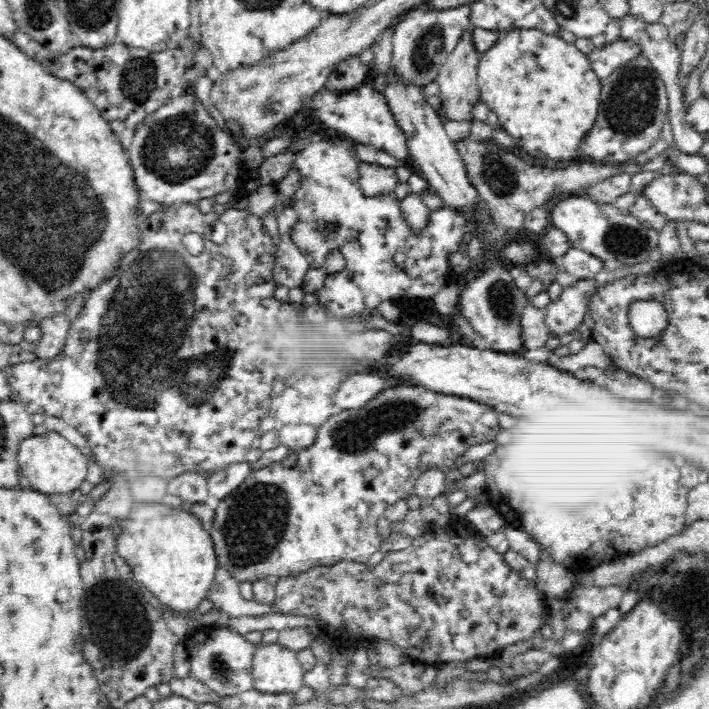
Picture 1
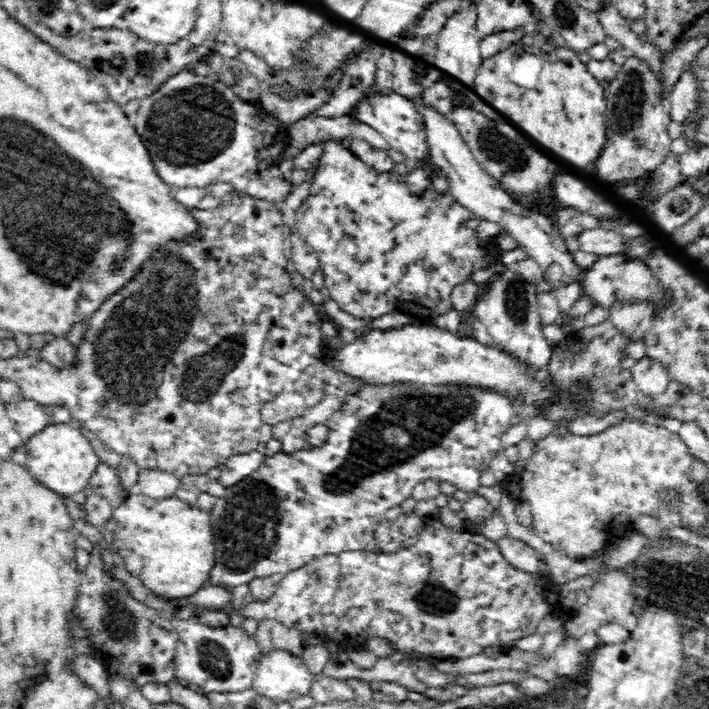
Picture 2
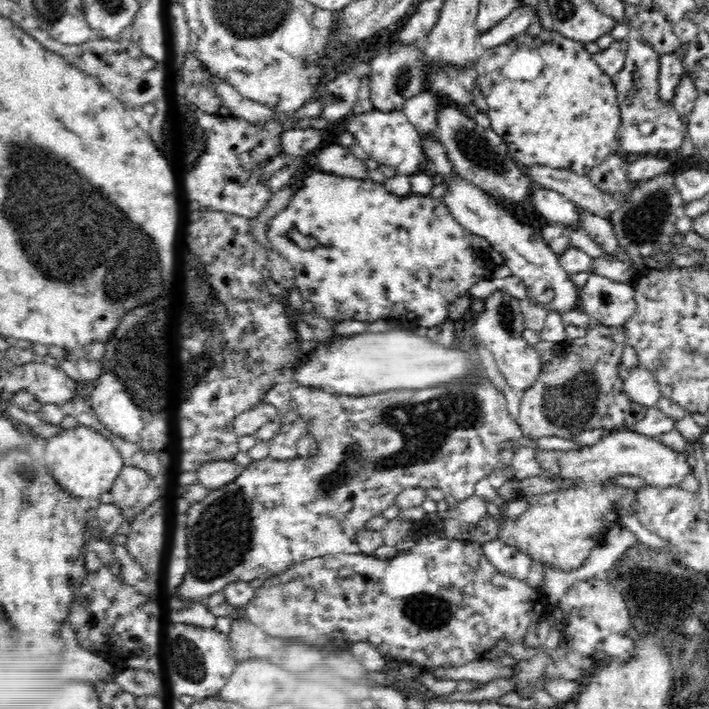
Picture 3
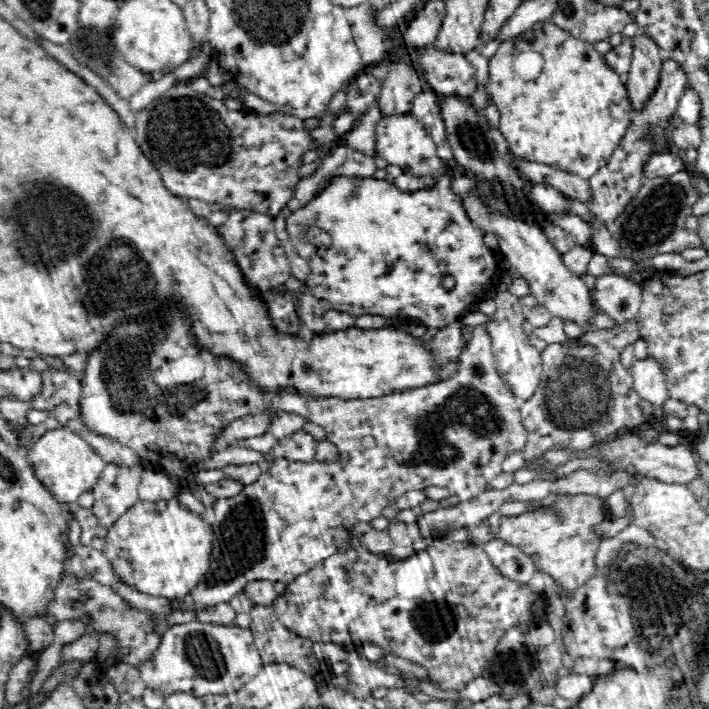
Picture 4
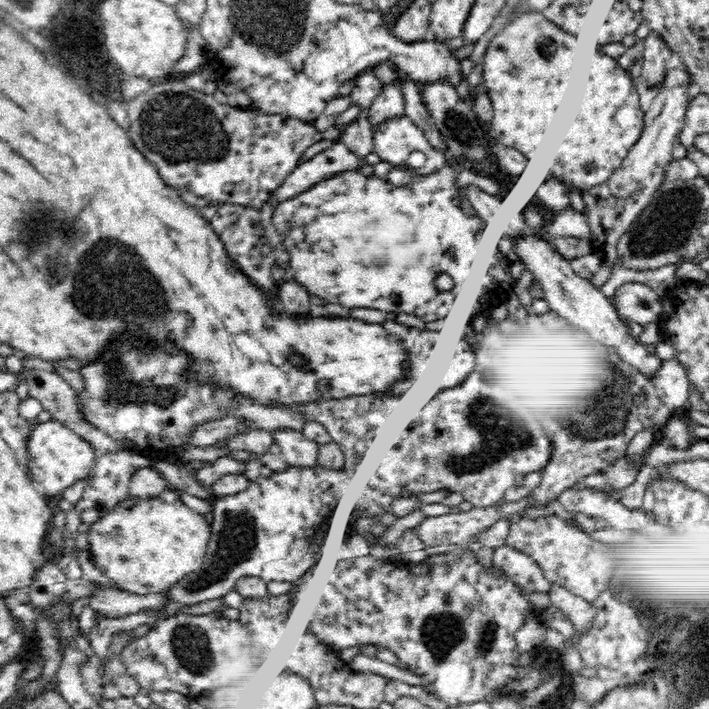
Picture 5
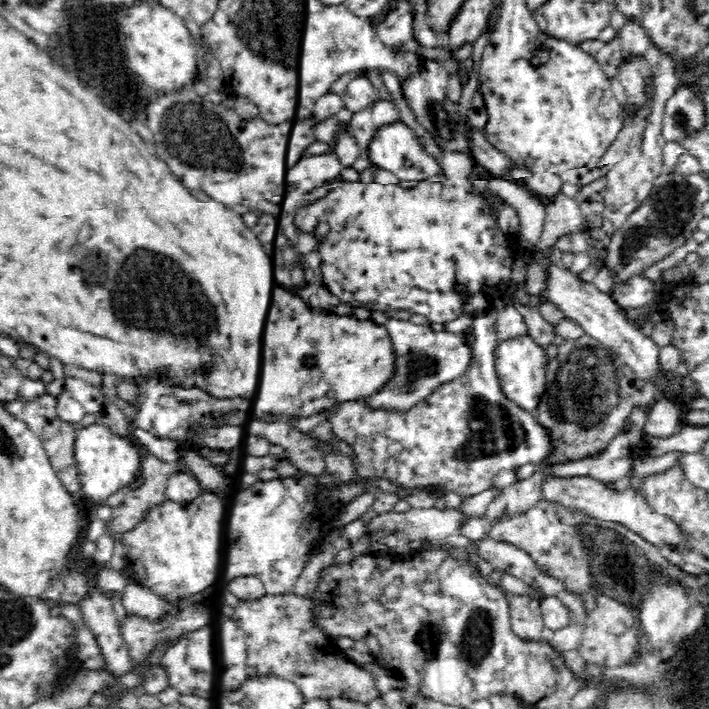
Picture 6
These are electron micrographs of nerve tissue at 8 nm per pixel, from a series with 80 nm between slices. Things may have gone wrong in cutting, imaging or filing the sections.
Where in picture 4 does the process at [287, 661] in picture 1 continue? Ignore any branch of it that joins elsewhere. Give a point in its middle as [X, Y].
[280, 689]

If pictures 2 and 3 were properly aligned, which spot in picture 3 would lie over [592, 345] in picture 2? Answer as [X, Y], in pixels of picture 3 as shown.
[579, 358]

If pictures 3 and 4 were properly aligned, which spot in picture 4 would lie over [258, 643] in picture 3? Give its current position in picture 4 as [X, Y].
[280, 642]

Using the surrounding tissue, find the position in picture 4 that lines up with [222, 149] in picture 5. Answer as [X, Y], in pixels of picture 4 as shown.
[232, 154]

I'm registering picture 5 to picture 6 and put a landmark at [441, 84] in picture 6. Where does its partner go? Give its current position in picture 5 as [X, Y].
[450, 79]

